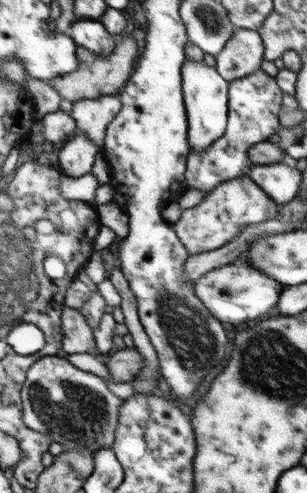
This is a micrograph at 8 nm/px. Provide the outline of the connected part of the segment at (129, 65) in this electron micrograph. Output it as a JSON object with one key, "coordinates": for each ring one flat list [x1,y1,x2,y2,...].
{"coordinates":[[122,35,117,38,118,46,113,55,96,55,86,47,78,46,78,55,82,58,82,65,72,74,66,74,49,81,62,98,76,103,80,99,98,99,106,95,118,96,128,83,132,75,136,75,136,56,140,55,140,43,136,43,134,35]]}

